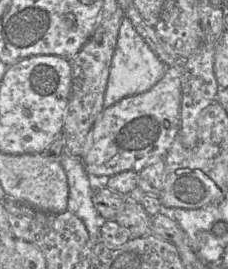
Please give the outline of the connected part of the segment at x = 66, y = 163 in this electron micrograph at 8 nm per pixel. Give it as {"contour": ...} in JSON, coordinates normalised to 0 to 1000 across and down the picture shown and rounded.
{"contour":[[[289,543],[259,599],[289,639],[298,677],[303,729],[294,781],[364,822],[386,855],[395,892],[404,907],[417,911],[443,896],[439,844],[461,822],[408,758],[408,699],[417,695],[417,669],[377,639],[360,587],[298,569],[289,561]]]}

